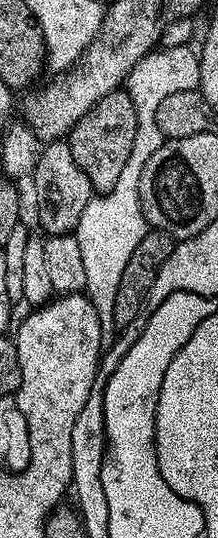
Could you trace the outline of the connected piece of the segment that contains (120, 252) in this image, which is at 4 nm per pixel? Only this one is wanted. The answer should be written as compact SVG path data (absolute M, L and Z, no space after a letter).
M189 45L158 46L131 69L127 90L135 103L137 118L137 136L131 145L131 157L127 157L127 165L123 165L123 174L119 181L115 181L115 189L94 194L87 209L83 209L83 217L79 217L75 238L79 241L79 254L83 256L84 294L88 295L91 305L95 305L95 313L99 313L100 347L105 353L116 346L114 313L119 310L117 299L125 270L129 262L134 262L135 249L147 232L145 214L139 201L139 177L143 173L143 165L151 161L151 153L155 153L163 142L155 113L159 113L163 97L171 97L171 93L196 91L201 86L201 61L198 52L191 48Z

